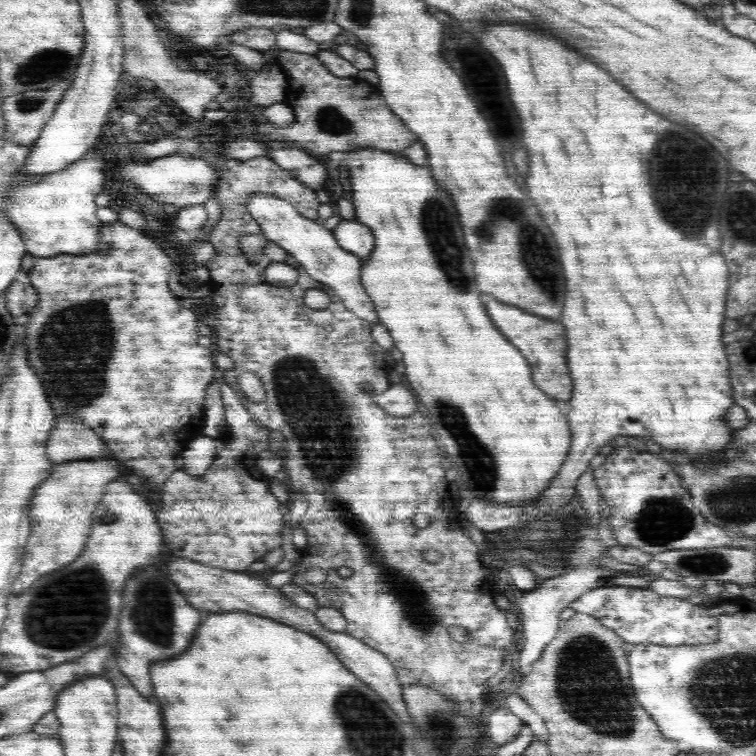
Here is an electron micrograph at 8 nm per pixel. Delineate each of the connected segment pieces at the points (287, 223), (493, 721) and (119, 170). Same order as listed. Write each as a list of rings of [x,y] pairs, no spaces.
[[[254,193],[249,198],[247,211],[260,225],[261,232],[269,241],[286,249],[314,280],[325,285],[348,310],[359,319],[378,324],[377,309],[361,283],[361,268],[365,266],[366,259],[342,248],[333,231],[328,230],[323,221],[307,219],[298,214],[290,202],[264,193]]]
[[[497,707],[488,717],[485,733],[498,746],[512,742],[520,735],[522,720],[513,714],[508,707]]]
[[[173,153],[158,160],[138,164],[126,162],[124,166],[116,167],[116,176],[120,182],[140,185],[150,196],[154,196],[156,204],[170,204],[176,210],[186,209],[195,205],[203,205],[215,195],[214,183],[218,181],[218,170],[210,167],[199,155],[189,156],[182,153]]]

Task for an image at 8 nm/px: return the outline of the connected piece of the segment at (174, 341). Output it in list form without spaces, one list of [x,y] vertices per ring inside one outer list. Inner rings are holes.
[[[120,222],[104,223],[101,226],[100,250],[96,254],[90,255],[56,255],[50,258],[36,257],[36,266],[27,273],[31,280],[31,285],[38,291],[39,302],[37,306],[20,320],[23,328],[23,346],[30,350],[30,360],[27,366],[34,371],[39,382],[42,383],[43,394],[46,394],[47,402],[50,403],[51,410],[54,411],[55,418],[75,418],[79,422],[86,423],[92,431],[98,434],[108,448],[113,458],[124,464],[130,472],[136,476],[144,478],[148,482],[148,488],[154,488],[157,492],[162,488],[167,477],[172,472],[176,472],[176,454],[180,454],[184,446],[184,438],[192,438],[200,432],[200,426],[204,424],[206,388],[210,382],[219,377],[218,370],[213,360],[213,348],[203,348],[198,344],[198,316],[188,308],[178,305],[178,300],[168,288],[168,278],[174,272],[170,256],[166,254],[164,248],[150,235],[147,230],[138,230]]]

